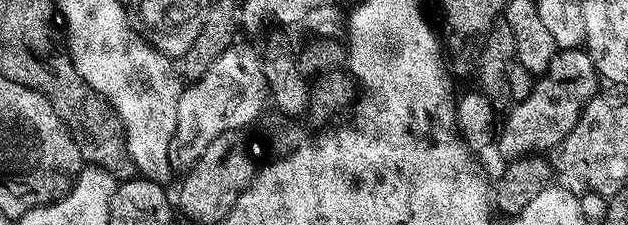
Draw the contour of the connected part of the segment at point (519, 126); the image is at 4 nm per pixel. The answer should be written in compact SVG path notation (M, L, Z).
M558 50L548 70L534 82L527 99L511 107L502 129L500 126L498 130L495 149L503 160L510 161L560 146L574 129L586 102L596 94L598 87L599 78L586 50Z

